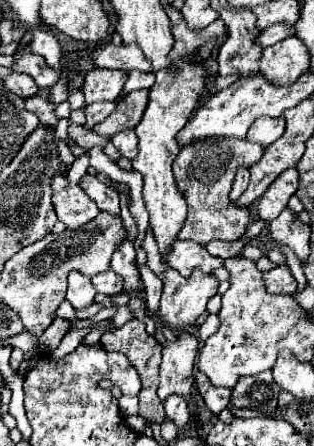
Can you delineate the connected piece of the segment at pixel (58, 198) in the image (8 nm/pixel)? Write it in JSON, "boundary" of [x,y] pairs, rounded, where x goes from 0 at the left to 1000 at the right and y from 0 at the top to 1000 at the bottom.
{"boundary":[[[178,392],[166,410],[166,455],[185,491],[223,513],[293,496],[318,469],[306,455],[236,410],[217,410],[204,392]]]}

